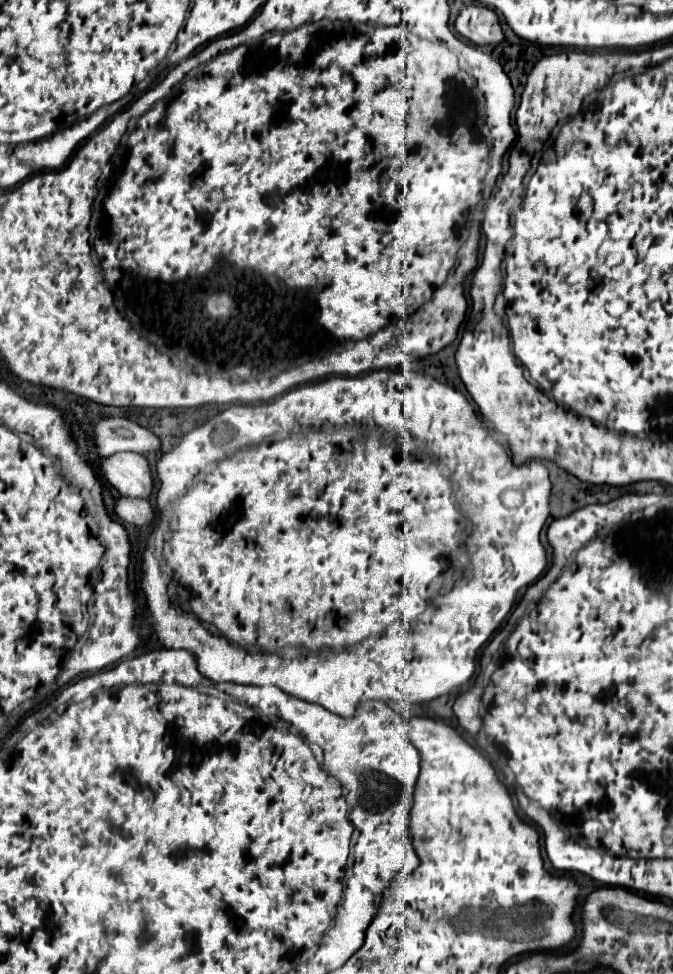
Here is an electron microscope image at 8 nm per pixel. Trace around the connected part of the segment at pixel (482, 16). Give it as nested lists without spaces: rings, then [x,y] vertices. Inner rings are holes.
[[[487,6],[463,8],[455,20],[455,30],[477,46],[501,44],[505,40],[497,14]]]

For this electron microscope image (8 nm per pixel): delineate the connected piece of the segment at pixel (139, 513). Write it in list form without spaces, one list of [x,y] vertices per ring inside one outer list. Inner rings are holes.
[[[129,498],[117,500],[115,514],[119,516],[121,522],[135,524],[135,526],[149,526],[155,516],[149,500],[129,500]]]

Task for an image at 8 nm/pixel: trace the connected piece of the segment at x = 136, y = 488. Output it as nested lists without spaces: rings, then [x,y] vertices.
[[[115,454],[103,458],[101,470],[111,486],[115,486],[121,496],[129,498],[149,498],[153,490],[153,476],[145,456],[139,454]]]

